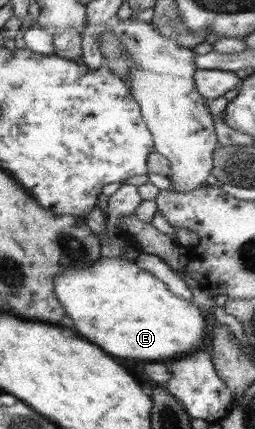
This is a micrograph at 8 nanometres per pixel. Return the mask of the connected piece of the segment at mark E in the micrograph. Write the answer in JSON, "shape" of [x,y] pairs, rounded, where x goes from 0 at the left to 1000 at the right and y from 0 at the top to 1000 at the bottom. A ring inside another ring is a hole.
{"shape":[[[404,599],[349,625],[255,629],[216,643],[212,676],[302,774],[459,834],[624,846],[694,839],[804,811],[820,788],[796,720],[663,681],[529,608]]]}

